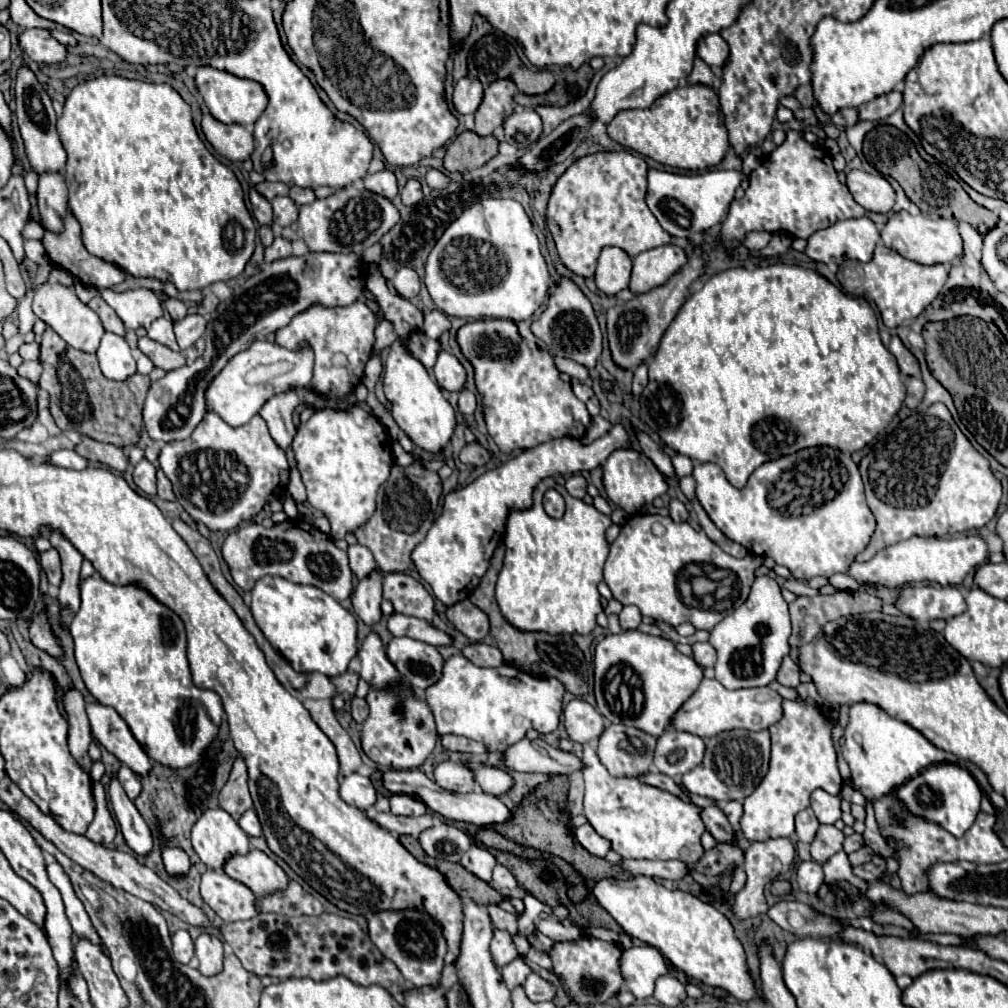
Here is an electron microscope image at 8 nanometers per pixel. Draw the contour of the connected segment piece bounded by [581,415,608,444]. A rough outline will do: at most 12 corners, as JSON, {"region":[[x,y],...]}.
{"region":[[597,415],[584,437],[583,444],[592,443],[606,433],[606,419]]}

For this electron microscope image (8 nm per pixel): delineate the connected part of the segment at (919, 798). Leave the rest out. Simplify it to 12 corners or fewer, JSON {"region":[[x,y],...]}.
{"region":[[955,763],[927,767],[897,797],[955,837],[973,825],[983,791]]}

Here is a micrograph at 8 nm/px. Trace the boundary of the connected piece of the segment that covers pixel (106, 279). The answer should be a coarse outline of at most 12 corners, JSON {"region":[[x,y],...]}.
{"region":[[69,213],[65,231],[45,231],[51,263],[93,287],[115,287],[125,271],[91,255]]}

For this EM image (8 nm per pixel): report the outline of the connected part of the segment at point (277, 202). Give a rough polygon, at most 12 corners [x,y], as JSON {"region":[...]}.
{"region":[[289,197],[271,201],[275,223],[289,227],[297,221],[297,205]]}

